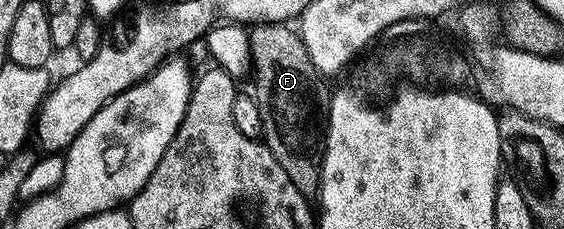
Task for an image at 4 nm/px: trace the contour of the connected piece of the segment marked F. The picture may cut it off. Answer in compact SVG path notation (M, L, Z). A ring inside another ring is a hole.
M263 22L255 25L249 31L250 36L250 65L252 67L252 79L254 78L254 87L252 93L254 99L258 101L260 108L260 120L262 121L262 138L266 146L272 152L272 156L276 156L276 160L280 160L280 168L284 168L284 172L288 172L288 180L292 180L292 184L296 184L296 188L306 199L310 200L317 195L318 185L322 179L322 152L324 149L324 127L326 124L326 112L330 105L331 91L326 90L323 75L319 74L317 68L312 64L312 60L308 56L308 48L304 48L302 43L302 35L297 29L289 30L290 26L280 22Z

